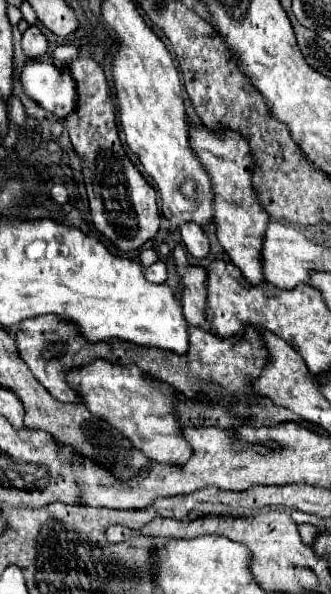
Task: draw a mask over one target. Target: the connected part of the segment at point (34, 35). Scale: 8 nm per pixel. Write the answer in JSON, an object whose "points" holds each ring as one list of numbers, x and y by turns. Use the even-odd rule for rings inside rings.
{"points":[[29,27,25,33,23,33,23,39,21,39,21,47,25,51,25,55,29,59,37,59,41,57,45,51,47,51,47,39,45,35,37,29,37,27]]}

